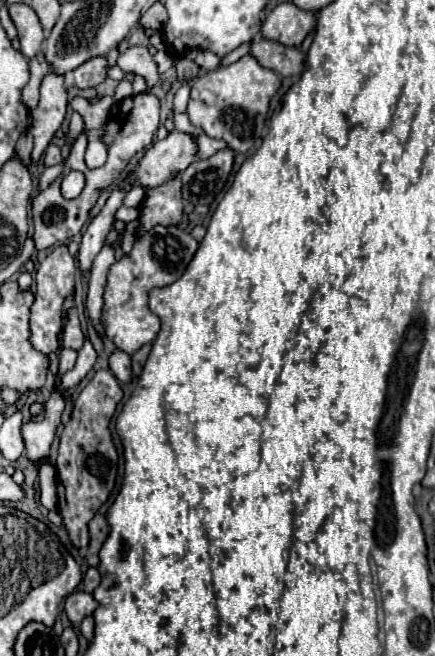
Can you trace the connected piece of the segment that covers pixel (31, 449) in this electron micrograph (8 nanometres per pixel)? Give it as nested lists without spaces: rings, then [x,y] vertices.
[[[52,402],[52,414],[44,416],[44,420],[36,422],[30,420],[26,424],[22,424],[22,438],[26,444],[26,458],[30,462],[42,462],[50,456],[50,444],[54,440],[56,428],[60,424],[60,412],[62,412],[62,404],[60,402]]]

